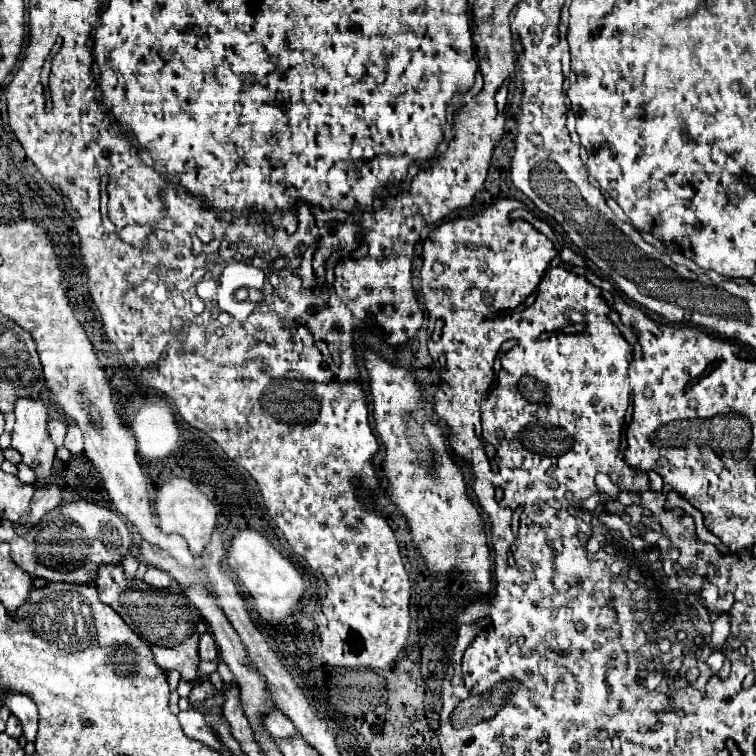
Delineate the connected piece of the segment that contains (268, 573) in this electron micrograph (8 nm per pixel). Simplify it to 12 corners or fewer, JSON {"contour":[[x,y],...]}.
{"contour":[[240,530],[228,564],[258,614],[280,622],[302,574],[262,534]]}

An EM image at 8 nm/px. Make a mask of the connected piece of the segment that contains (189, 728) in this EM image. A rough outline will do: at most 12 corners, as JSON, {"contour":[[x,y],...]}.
{"contour":[[198,710],[178,714],[182,730],[212,750],[226,752]]}

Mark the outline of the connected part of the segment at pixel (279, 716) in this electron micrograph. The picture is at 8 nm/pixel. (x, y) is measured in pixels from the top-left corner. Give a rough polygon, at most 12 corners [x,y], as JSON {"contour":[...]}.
{"contour":[[280,710],[266,716],[274,738],[298,736],[294,724]]}

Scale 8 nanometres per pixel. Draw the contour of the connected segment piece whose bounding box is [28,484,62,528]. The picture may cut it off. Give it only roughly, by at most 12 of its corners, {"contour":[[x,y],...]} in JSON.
{"contour":[[44,484],[34,492],[28,528],[62,502],[58,484]]}

